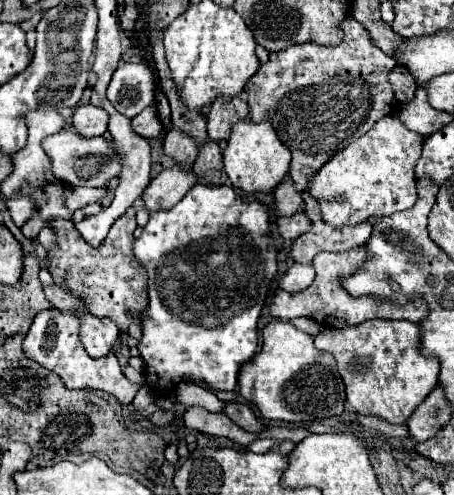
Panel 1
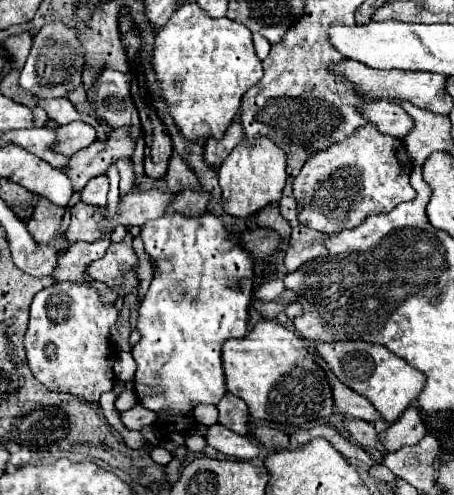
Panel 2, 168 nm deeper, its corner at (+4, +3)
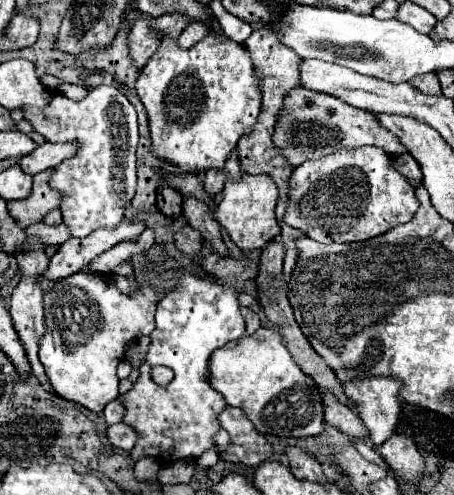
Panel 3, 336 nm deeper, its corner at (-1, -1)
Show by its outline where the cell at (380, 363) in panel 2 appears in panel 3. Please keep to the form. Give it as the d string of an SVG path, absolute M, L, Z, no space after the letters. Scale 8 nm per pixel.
M364 377L364 379L352 379L344 385L346 395L356 403L358 407L358 415L362 417L364 425L370 431L370 441L374 447L382 445L394 431L396 423L398 423L398 415L400 415L400 387L404 383L396 381L394 377Z

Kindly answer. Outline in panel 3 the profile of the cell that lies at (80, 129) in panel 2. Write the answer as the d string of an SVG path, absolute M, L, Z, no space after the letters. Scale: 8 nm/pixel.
M44 143L36 147L30 155L20 159L20 167L26 173L40 173L50 167L60 165L64 159L70 159L70 155L78 153L78 143Z

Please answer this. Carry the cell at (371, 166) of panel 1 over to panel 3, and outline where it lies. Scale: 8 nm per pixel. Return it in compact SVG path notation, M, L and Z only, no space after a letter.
M354 147L346 151L336 151L334 155L324 155L322 159L312 159L296 167L290 177L290 205L284 215L284 223L300 229L306 237L320 243L346 243L346 241L366 241L370 237L382 235L398 223L406 223L418 211L418 199L410 181L400 175L390 163L390 157L380 147Z

